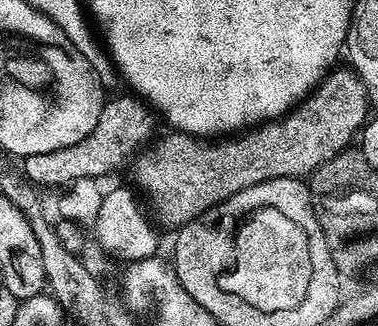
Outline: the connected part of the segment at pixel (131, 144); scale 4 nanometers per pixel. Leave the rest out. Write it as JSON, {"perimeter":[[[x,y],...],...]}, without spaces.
{"perimeter":[[[132,97],[117,98],[114,102],[113,99],[106,101],[99,116],[99,124],[95,124],[93,131],[83,140],[79,140],[79,144],[55,152],[45,152],[39,156],[27,156],[20,163],[20,170],[26,182],[32,183],[37,188],[43,186],[69,188],[80,178],[101,180],[104,174],[113,174],[116,170],[123,169],[133,157],[136,159],[154,141],[155,110],[144,98]]]}

